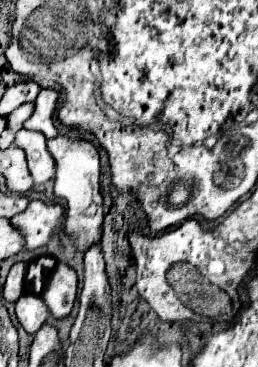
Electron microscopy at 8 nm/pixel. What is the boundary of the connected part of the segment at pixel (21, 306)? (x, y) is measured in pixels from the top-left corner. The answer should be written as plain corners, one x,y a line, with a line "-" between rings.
24,295
16,301
16,319
28,333
36,333
49,319
50,312
40,297

